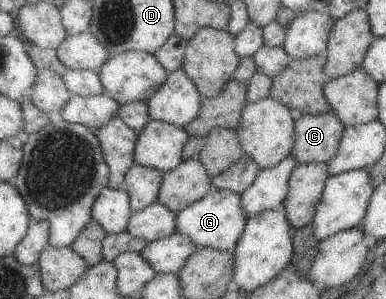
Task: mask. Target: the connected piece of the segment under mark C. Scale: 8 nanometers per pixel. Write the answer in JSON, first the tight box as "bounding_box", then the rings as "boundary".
{"bounding_box":[290,112,345,163],"boundary":[[[331,112],[301,115],[294,120],[290,156],[295,163],[327,163],[335,154],[345,127]]]}

